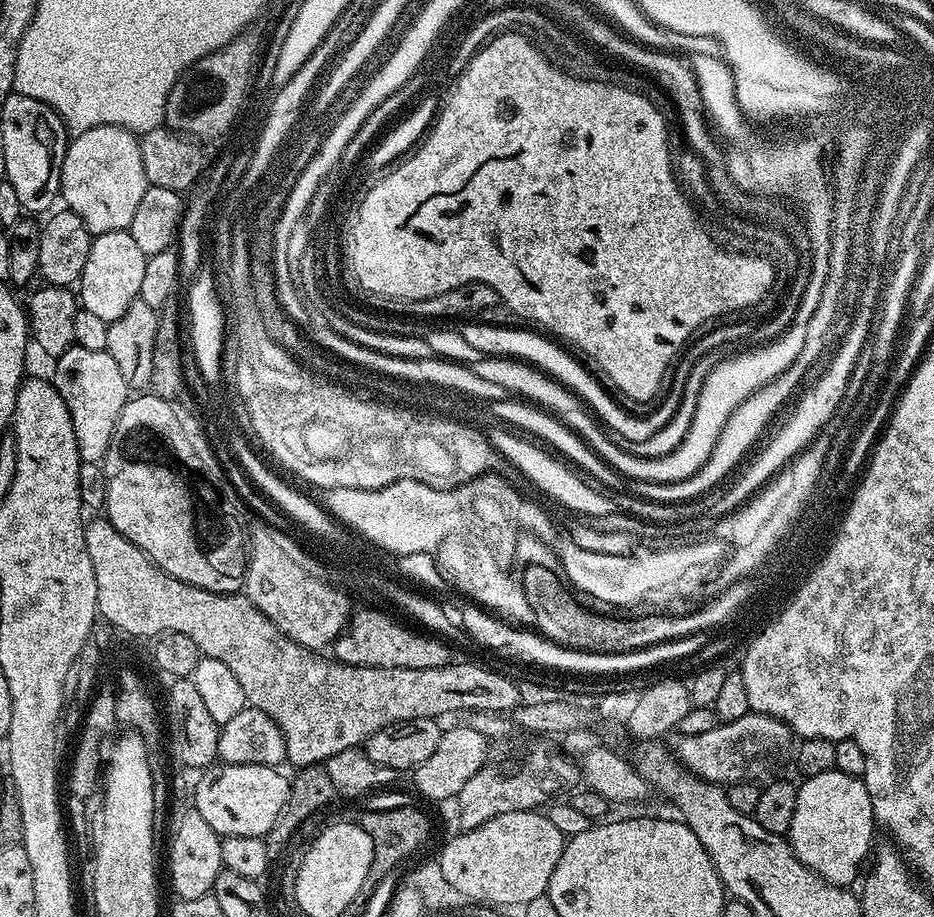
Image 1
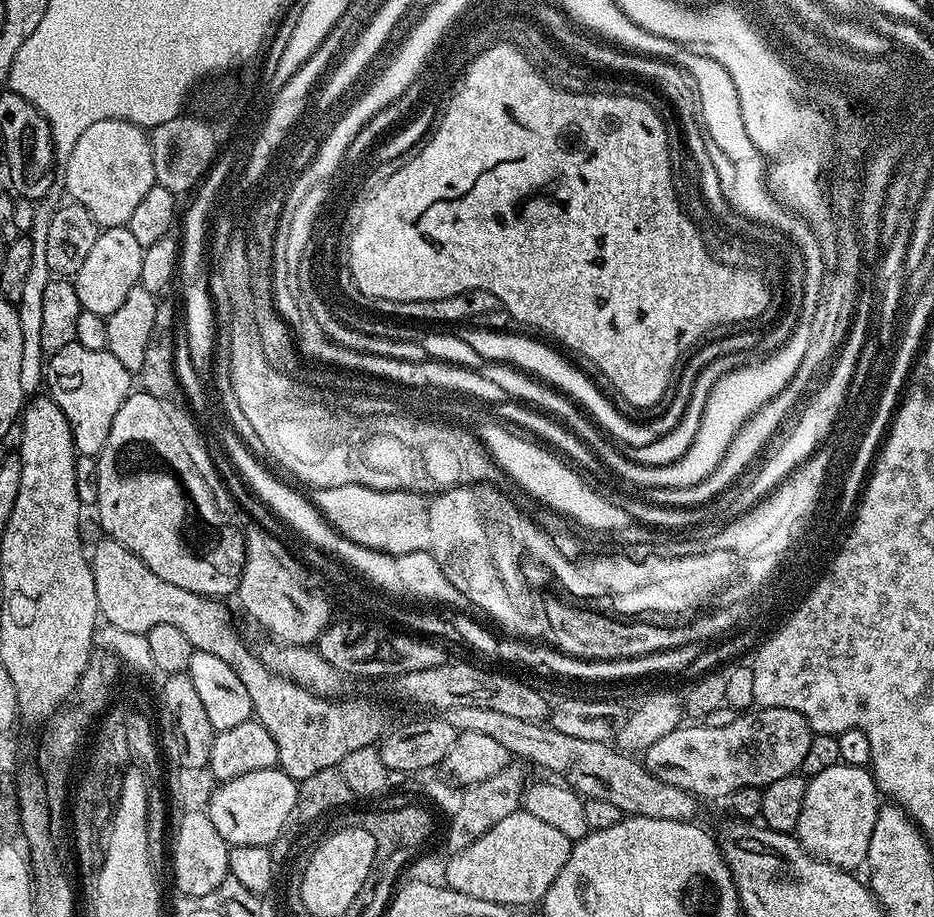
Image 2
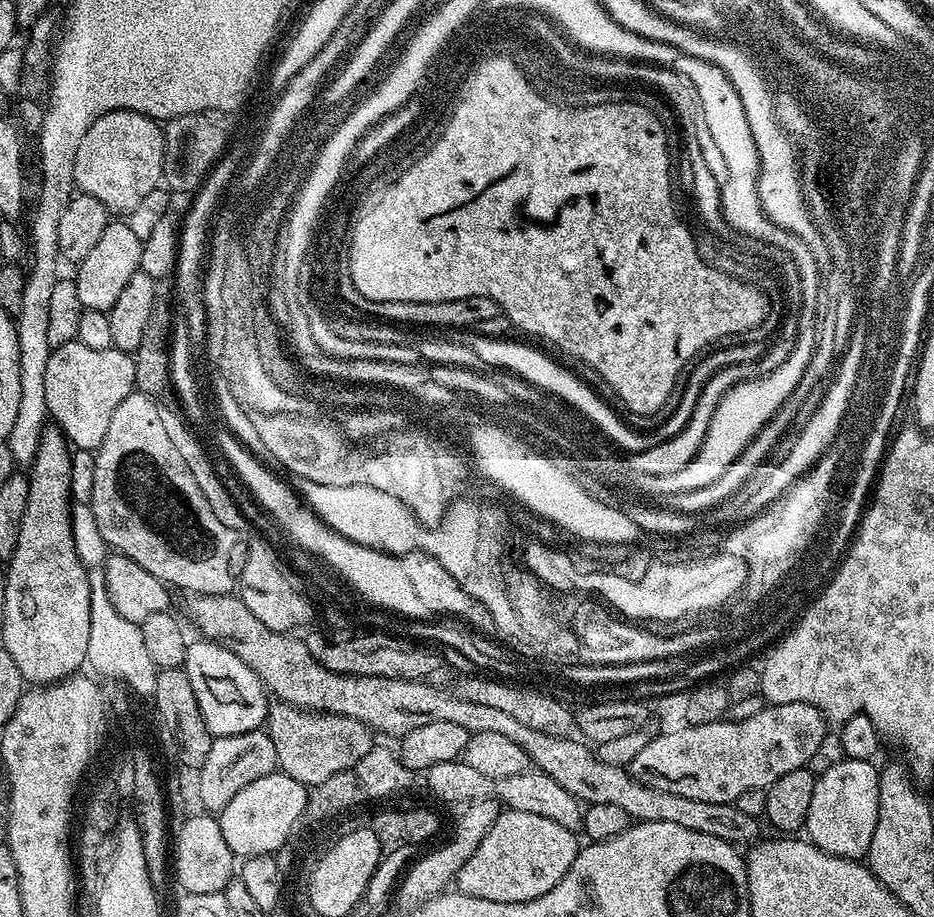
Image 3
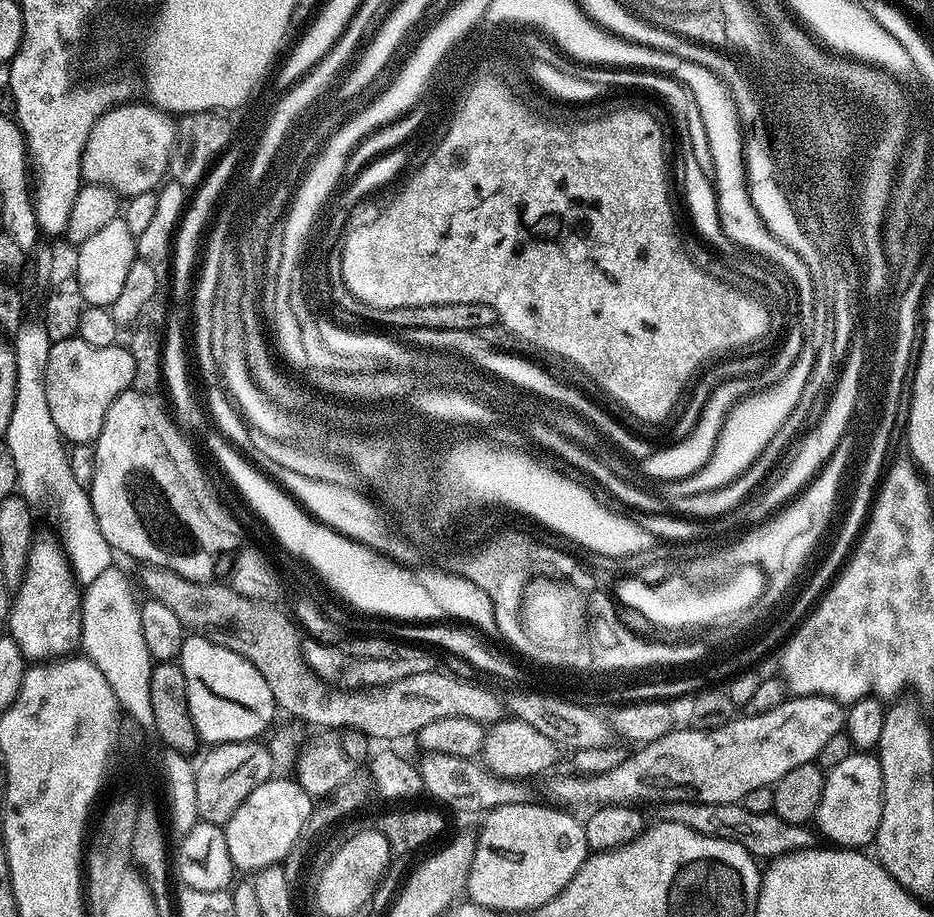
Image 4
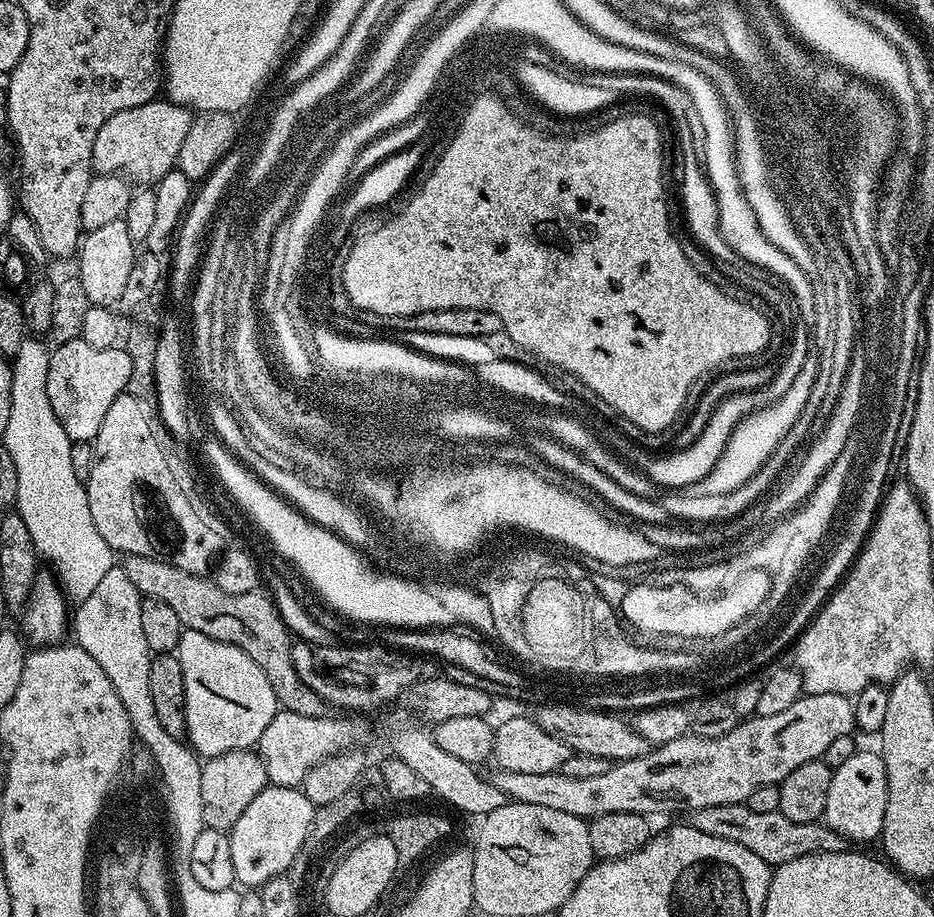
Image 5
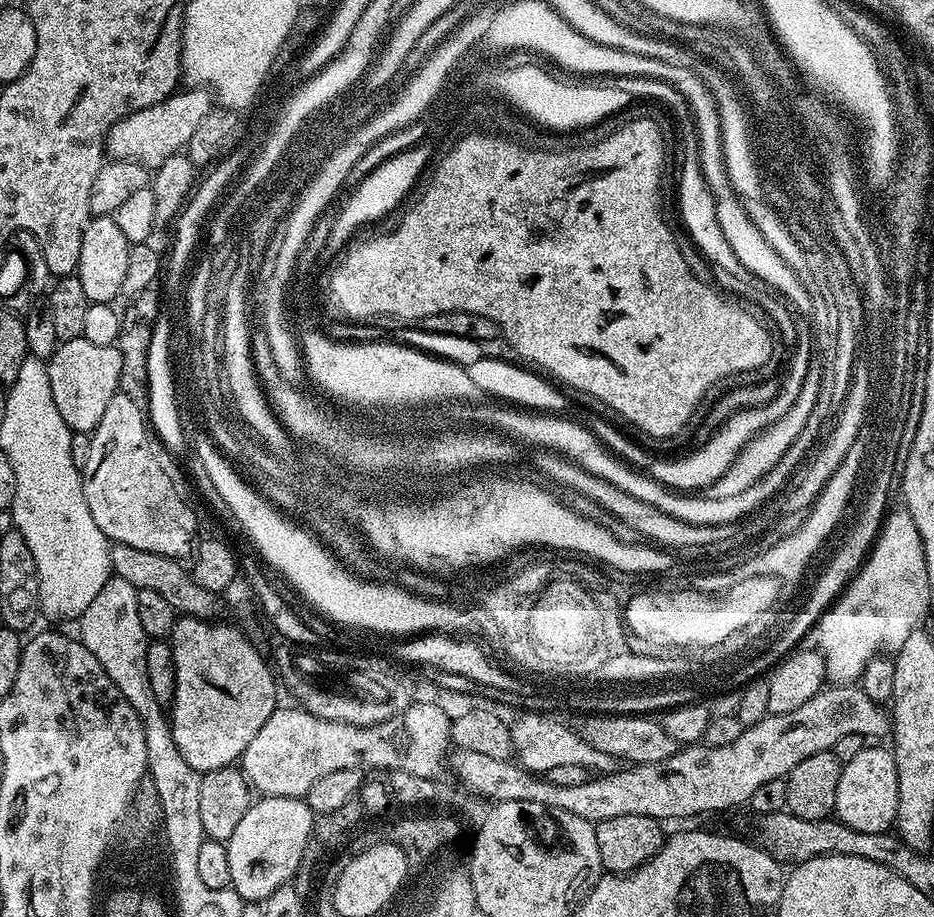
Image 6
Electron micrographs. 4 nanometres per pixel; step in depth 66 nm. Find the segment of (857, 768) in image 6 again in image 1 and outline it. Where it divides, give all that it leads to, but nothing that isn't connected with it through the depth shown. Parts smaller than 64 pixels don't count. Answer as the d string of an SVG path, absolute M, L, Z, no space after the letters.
M833 770L809 776L803 783L796 789L794 818L786 833L788 845L807 868L818 873L826 883L855 885L861 875L860 863L867 856L869 859L874 848L872 831L878 828L863 779Z

